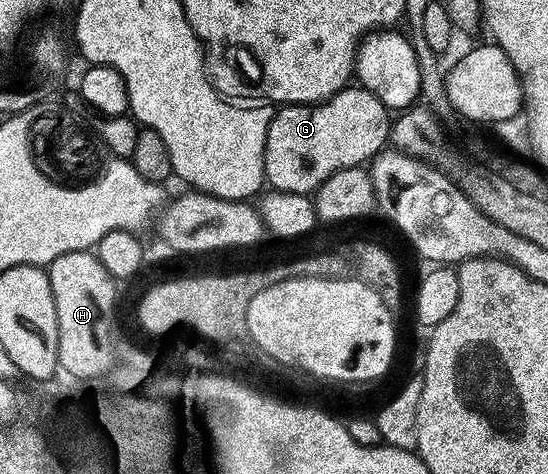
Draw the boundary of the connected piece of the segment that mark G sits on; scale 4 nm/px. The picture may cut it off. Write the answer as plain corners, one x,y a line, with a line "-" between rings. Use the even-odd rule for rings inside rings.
347,87
332,95
327,101
317,105
284,105
275,112
266,136
264,151
264,181
271,190
279,193
313,194
324,183
341,169
356,169
374,160
387,148
392,124
391,110
386,108
372,91
361,87

